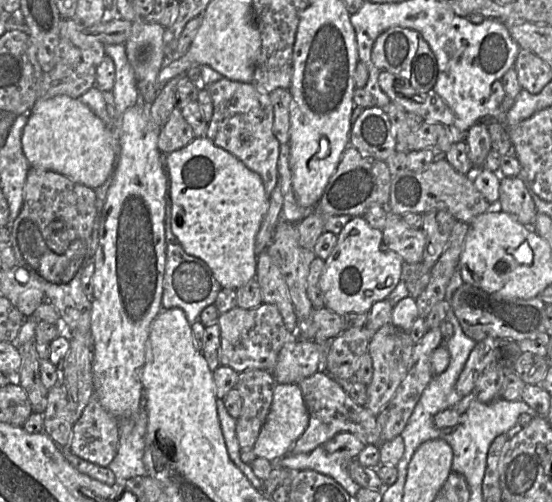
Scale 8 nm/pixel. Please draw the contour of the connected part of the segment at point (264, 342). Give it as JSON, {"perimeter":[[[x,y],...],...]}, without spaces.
{"perimeter":[[[265,302],[252,309],[236,306],[219,314],[218,324],[221,338],[219,363],[232,368],[237,373],[249,369],[272,371],[282,347],[298,338],[296,332],[287,329],[278,308]]]}

